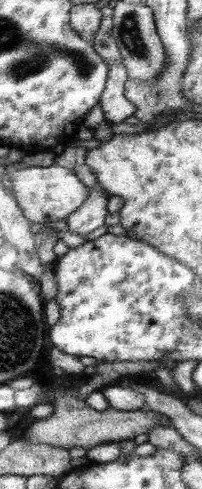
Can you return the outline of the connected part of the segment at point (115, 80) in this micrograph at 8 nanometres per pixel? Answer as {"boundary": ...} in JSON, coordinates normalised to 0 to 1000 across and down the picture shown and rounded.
{"boundary":[[[530,125],[535,149],[525,180],[505,184],[500,225],[510,225],[510,252],[579,254],[649,245],[673,225],[614,200],[614,170],[629,166],[624,141],[604,127]]]}

